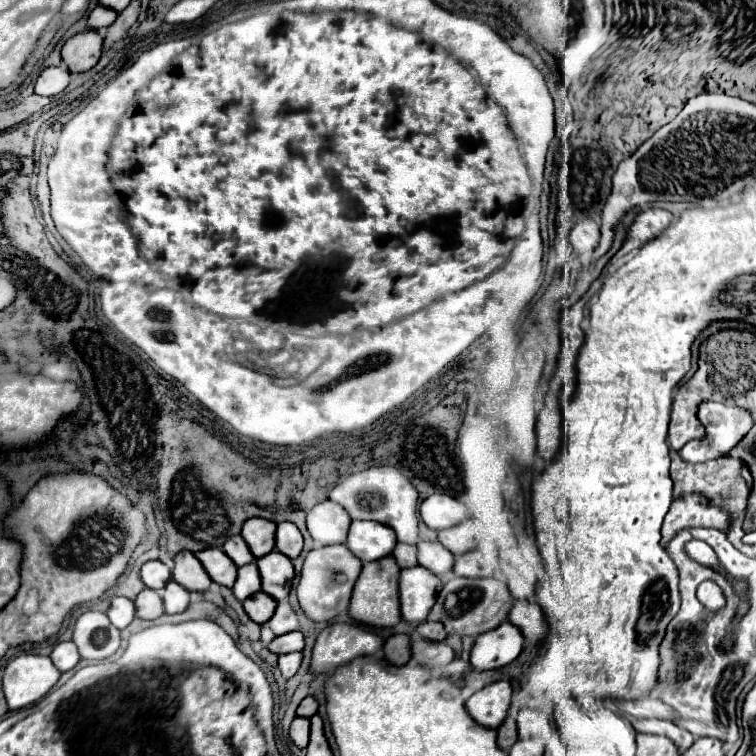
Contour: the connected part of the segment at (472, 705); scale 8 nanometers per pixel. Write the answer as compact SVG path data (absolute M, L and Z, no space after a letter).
M501 680L491 684L489 688L475 692L467 700L467 712L479 724L487 728L499 728L499 724L503 724L507 716L509 702L511 702L511 686L509 682Z

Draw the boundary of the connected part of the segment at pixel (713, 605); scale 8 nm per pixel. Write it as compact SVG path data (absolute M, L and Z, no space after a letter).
M711 580L699 584L699 588L697 588L697 598L699 598L699 602L701 602L709 612L719 612L719 610L723 610L723 608L725 608L725 602L727 602L725 596L723 596L723 590L721 590L715 582L711 582Z

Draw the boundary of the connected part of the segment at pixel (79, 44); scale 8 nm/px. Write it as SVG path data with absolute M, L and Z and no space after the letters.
M89 28L85 32L71 36L63 44L61 56L69 72L87 72L99 62L101 46L103 46L103 36Z

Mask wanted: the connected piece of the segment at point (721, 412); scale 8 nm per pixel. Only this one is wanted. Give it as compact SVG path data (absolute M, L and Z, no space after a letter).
M717 402L701 404L699 406L699 420L703 420L703 426L707 430L707 436L703 440L691 440L691 442L687 442L677 452L681 456L681 460L685 460L689 464L701 464L701 462L707 462L707 460L717 460L717 458L727 456L731 452L731 448L735 448L735 444L753 426L753 416L749 412L745 412L739 406L727 406L727 404L717 404Z

